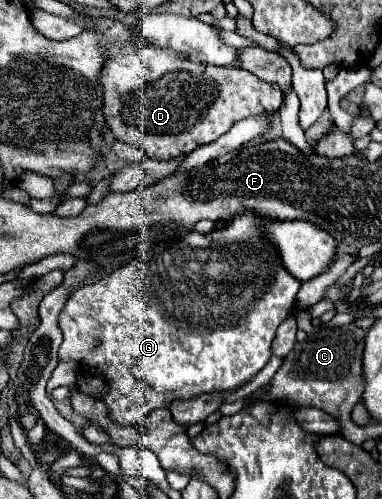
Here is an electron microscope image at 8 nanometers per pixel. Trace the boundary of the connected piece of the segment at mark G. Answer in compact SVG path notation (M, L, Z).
M242 214L242 218L234 218L234 222L230 222L222 230L212 230L208 234L190 232L184 238L180 238L164 248L158 248L150 254L144 254L144 256L130 260L128 264L114 270L112 274L108 274L106 278L102 278L96 284L80 286L70 296L70 300L66 302L66 306L58 318L58 326L64 334L64 342L58 350L58 358L86 366L90 370L90 374L102 378L108 384L108 392L102 398L102 402L106 404L108 418L112 422L116 422L118 426L138 426L150 410L168 408L176 400L176 394L182 400L182 398L194 398L194 396L208 394L208 392L238 390L240 386L250 382L266 366L266 362L272 356L270 344L274 340L276 328L284 322L290 308L294 306L294 298L296 298L296 292L300 288L300 282L296 278L290 278L290 274L286 274L286 270L282 270L282 264L278 262L278 256L274 254L274 248L270 246L270 242L266 242L266 238L262 238L262 234L258 234L262 224L264 222L258 222L258 218L250 218L250 214Z

